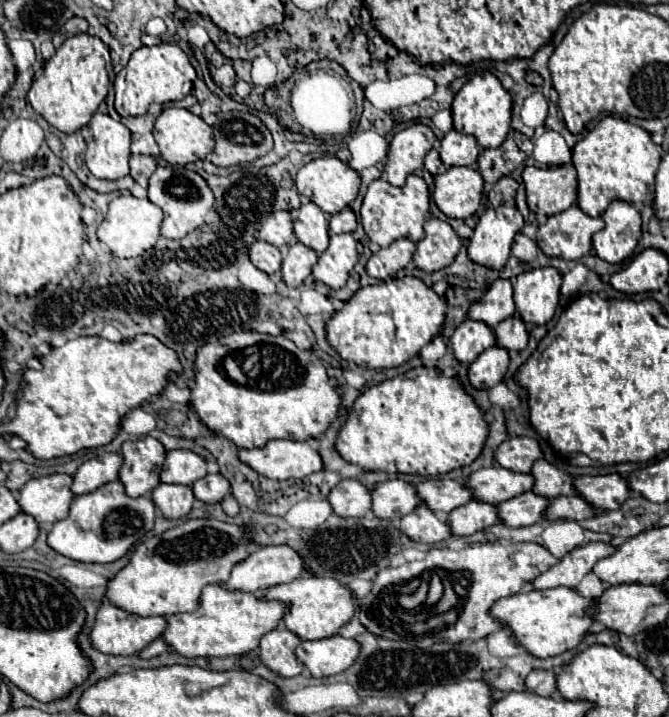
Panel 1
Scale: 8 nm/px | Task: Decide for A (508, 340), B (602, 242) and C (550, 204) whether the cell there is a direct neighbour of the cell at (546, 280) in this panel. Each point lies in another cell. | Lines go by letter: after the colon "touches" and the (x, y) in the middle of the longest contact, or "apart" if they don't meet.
A: touches (523, 319)
B: apart
C: apart

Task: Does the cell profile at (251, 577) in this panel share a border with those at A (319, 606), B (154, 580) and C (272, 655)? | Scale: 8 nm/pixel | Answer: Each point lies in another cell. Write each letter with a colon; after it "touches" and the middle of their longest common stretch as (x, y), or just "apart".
A: touches (285, 582)
B: touches (238, 563)
C: apart

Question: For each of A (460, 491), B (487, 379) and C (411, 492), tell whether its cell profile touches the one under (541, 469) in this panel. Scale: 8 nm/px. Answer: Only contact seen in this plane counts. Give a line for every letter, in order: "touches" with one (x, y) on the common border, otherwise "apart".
A: apart
B: apart
C: apart

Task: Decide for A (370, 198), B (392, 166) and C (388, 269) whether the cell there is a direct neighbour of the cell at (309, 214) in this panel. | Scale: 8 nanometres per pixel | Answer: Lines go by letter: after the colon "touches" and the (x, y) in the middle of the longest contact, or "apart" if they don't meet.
A: apart
B: apart
C: apart

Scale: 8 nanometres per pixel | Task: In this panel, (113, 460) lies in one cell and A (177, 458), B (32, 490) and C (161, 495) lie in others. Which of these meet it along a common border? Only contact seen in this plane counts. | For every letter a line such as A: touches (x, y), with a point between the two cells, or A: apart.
A: apart
B: touches (71, 487)
C: apart

